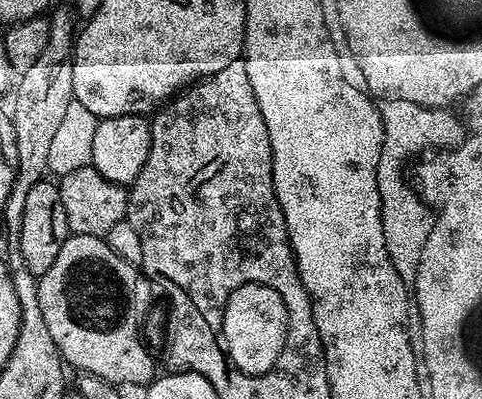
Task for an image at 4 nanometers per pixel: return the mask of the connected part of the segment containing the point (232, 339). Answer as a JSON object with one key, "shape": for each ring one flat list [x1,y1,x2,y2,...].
{"shape":[[241,282,241,286,225,290,225,302,217,306,217,318,209,322,209,330,213,330,213,338,217,338,213,350,221,354,221,366,229,370,229,378,269,378,269,373,281,364,285,346,289,346,289,302,285,302,285,294,281,294,273,282]]}

